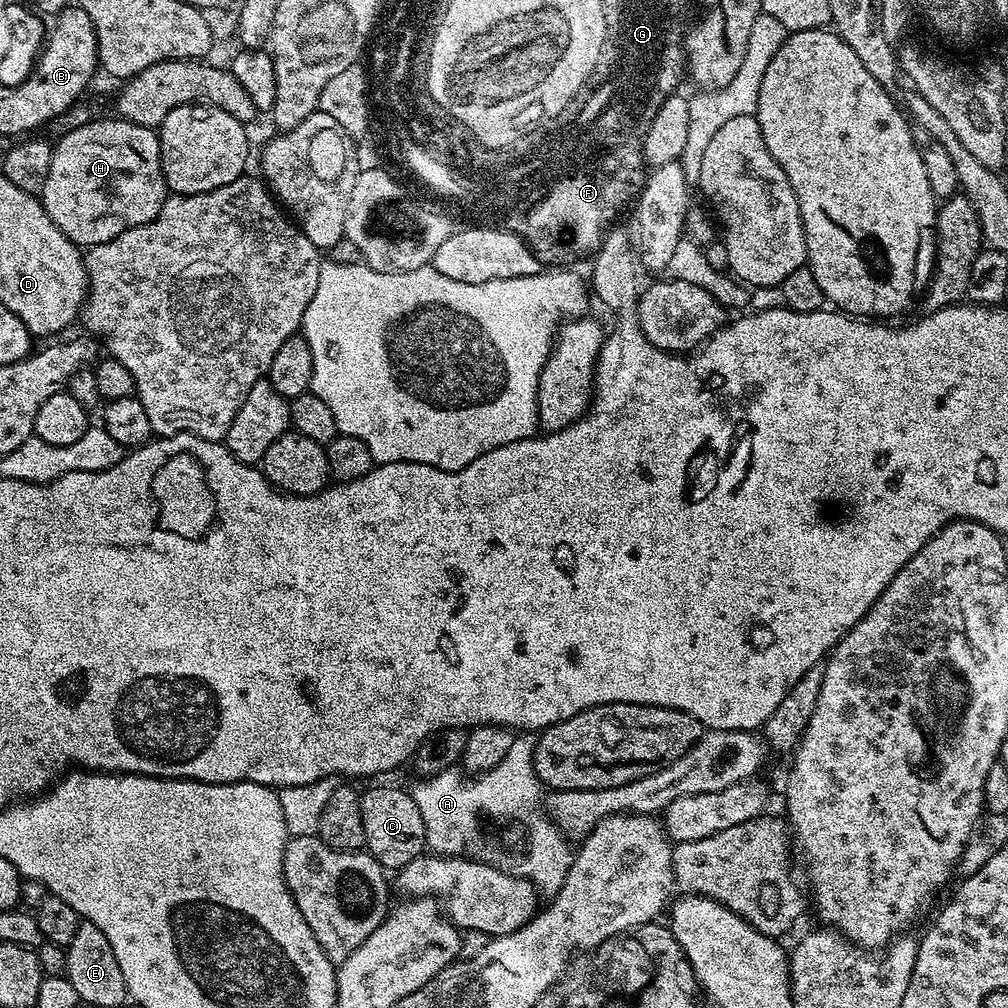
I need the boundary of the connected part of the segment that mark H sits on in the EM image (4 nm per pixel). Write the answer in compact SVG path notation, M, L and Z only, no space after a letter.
M95 118L57 139L42 203L46 214L77 246L110 242L134 226L150 222L166 199L160 165L160 137L130 120Z

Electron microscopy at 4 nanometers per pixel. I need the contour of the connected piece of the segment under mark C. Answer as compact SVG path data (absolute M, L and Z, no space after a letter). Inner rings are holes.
M372 788L361 795L362 830L366 830L364 839L367 851L383 866L385 870L399 870L406 867L414 858L425 855L426 852L426 826L422 822L422 810L414 802L411 791L400 788Z

